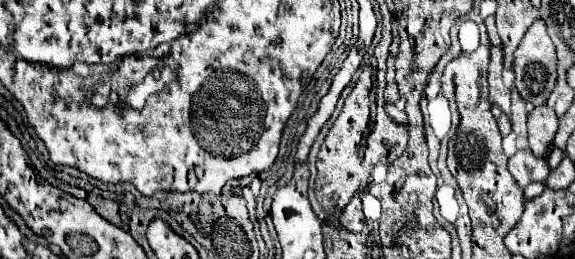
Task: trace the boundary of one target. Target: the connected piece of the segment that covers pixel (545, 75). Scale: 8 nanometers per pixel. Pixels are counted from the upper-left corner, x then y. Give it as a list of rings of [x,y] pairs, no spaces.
[[[537,19],[525,33],[523,41],[519,43],[519,47],[515,51],[513,71],[515,71],[515,87],[525,101],[529,101],[531,105],[537,107],[549,99],[549,95],[557,83],[557,51],[547,33],[547,25],[543,19]]]

